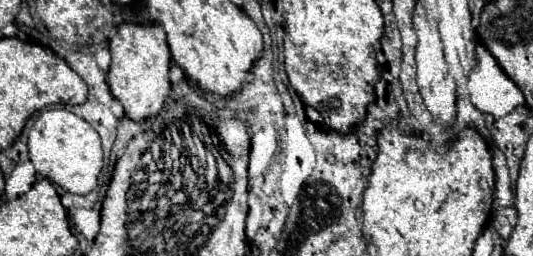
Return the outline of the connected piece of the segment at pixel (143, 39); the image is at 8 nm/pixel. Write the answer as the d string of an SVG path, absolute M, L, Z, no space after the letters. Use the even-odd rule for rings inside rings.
M123 22L109 42L111 64L107 70L107 84L113 96L123 104L125 114L133 120L155 116L169 96L169 62L171 52L161 24L133 24Z

